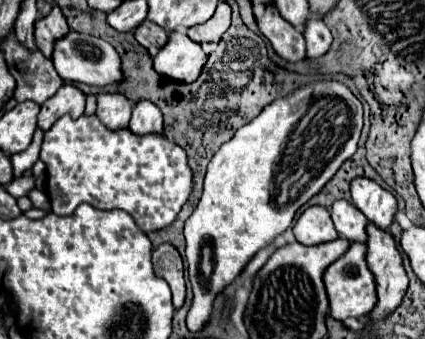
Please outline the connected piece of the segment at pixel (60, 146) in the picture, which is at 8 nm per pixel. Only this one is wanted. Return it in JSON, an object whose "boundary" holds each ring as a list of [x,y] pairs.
{"boundary":[[[82,114],[78,120],[72,120],[70,116],[62,116],[60,120],[56,120],[50,132],[44,134],[40,160],[46,164],[44,192],[54,214],[70,216],[82,202],[88,202],[100,210],[122,208],[134,218],[144,234],[170,226],[194,190],[194,174],[188,166],[188,156],[182,148],[178,148],[178,144],[168,140],[164,134],[152,132],[146,136],[138,136],[130,132],[130,128],[110,130],[98,120],[98,116]]]}

